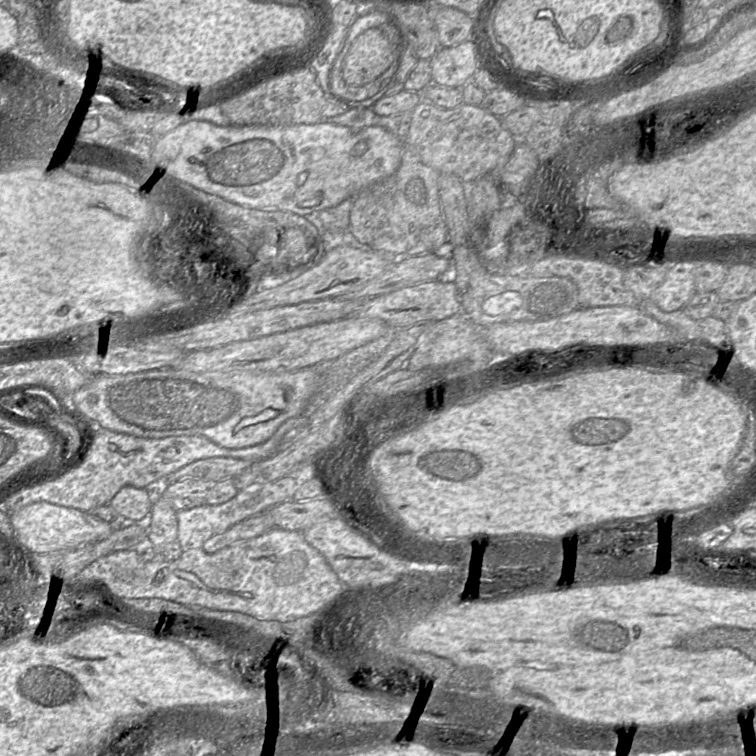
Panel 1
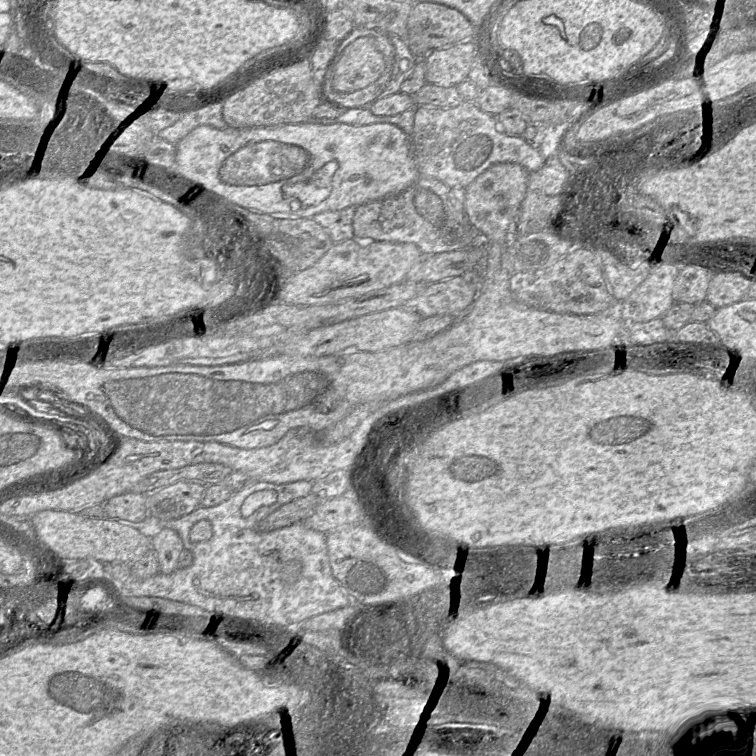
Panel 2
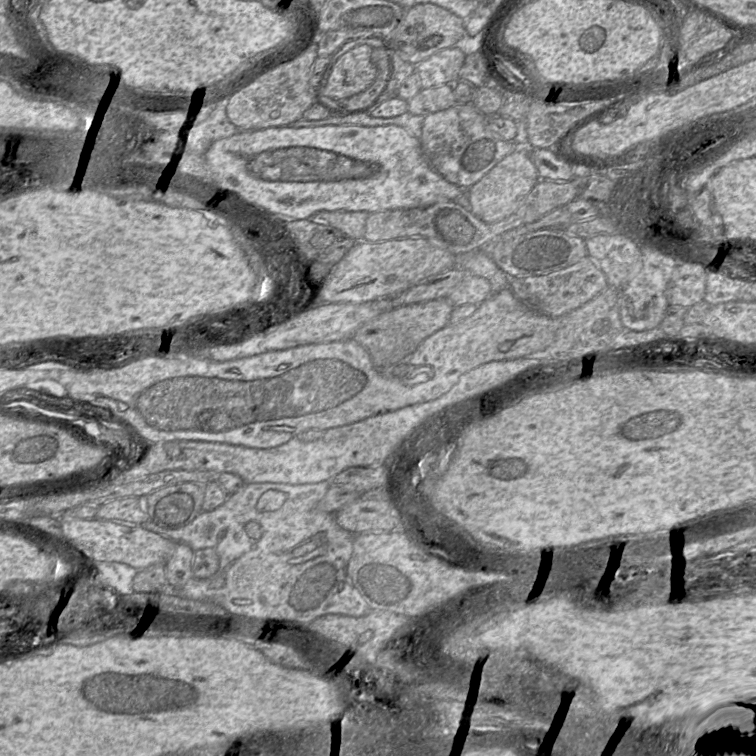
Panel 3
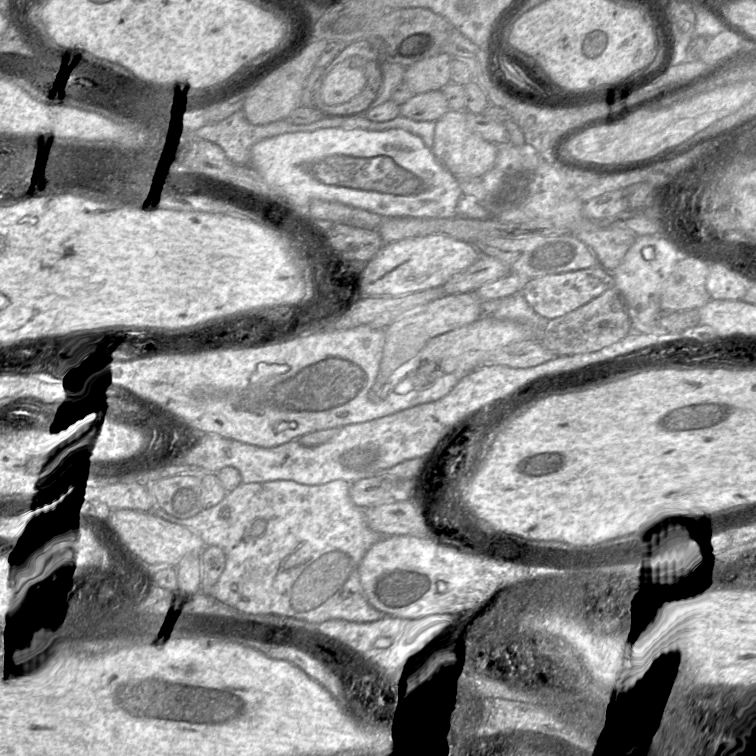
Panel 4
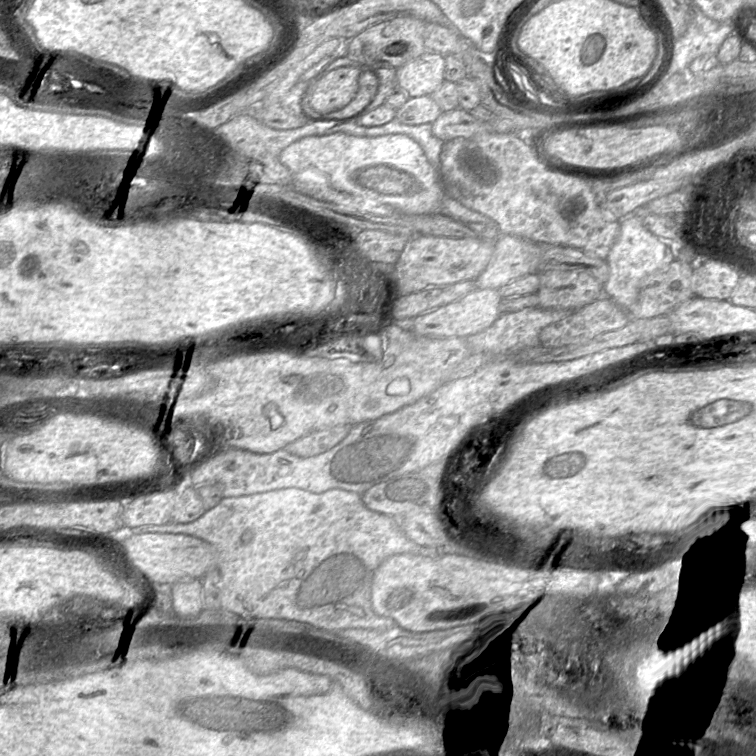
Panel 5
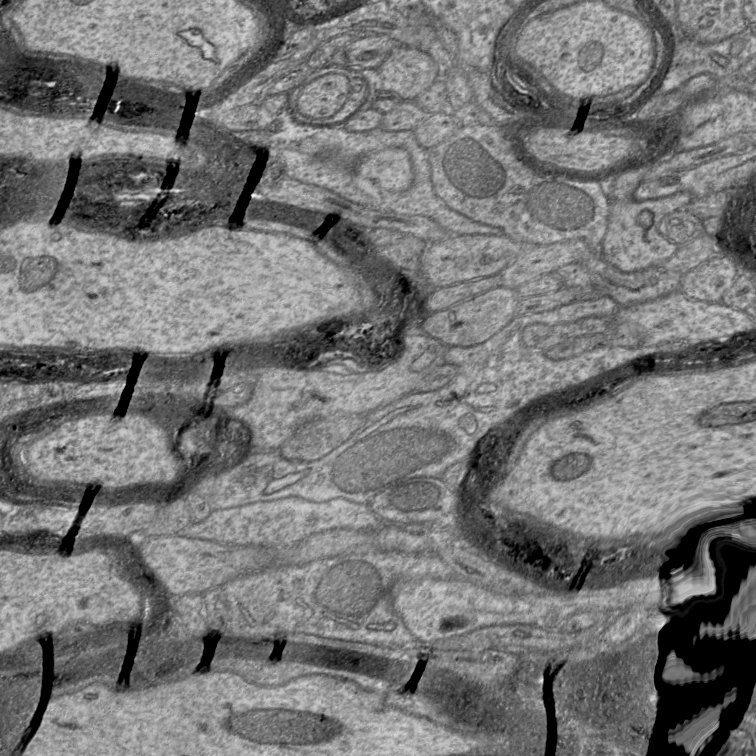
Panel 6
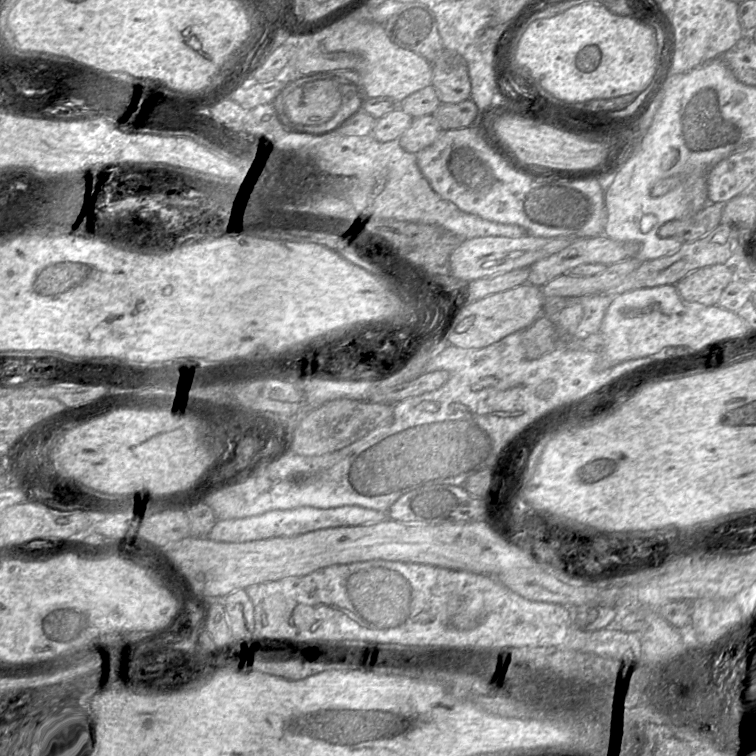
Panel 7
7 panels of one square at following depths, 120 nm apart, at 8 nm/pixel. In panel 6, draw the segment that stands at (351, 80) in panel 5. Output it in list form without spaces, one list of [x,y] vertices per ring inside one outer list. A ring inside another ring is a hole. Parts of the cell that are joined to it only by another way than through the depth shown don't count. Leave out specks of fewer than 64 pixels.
[[[329,73],[303,87],[297,99],[297,110],[312,119],[330,118],[341,110],[349,93],[349,78]]]

